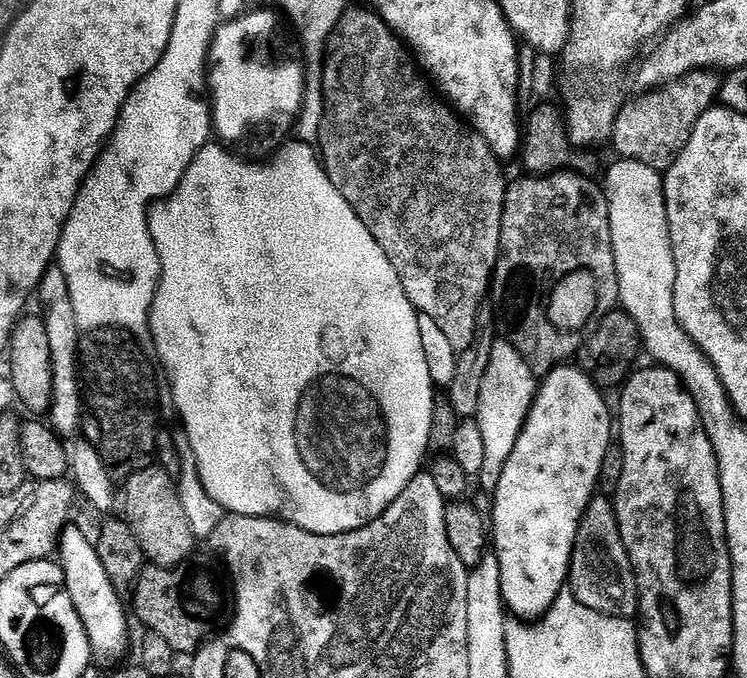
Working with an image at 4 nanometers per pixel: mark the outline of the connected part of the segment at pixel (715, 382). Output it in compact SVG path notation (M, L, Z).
M620 158L617 161L602 184L608 193L610 206L610 238L618 270L619 307L628 312L639 326L643 351L647 355L649 352L659 367L678 374L680 383L687 388L695 403L710 394L716 404L728 397L718 378L718 370L714 370L710 358L706 358L690 334L682 330L674 310L676 263L666 214L664 176L661 169L651 168L637 160Z

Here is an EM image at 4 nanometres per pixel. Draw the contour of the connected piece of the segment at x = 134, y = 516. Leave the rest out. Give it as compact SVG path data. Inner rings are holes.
M160 467L138 470L127 477L128 485L124 490L122 488L122 510L124 506L123 515L142 546L145 561L163 568L176 568L197 551L198 541L194 530L190 530L190 518L186 518L186 509L182 507L173 473L171 476Z

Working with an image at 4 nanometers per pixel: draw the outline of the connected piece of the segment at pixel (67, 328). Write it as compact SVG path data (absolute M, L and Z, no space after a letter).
M59 266L46 270L38 289L38 300L44 303L42 315L46 322L46 334L50 338L50 352L54 362L54 378L52 379L52 407L50 424L61 437L72 436L80 428L80 408L82 412L82 385L78 357L80 354L80 337L82 330L78 326L78 318L74 318L74 302L70 298L70 290L66 282L66 274L62 274Z

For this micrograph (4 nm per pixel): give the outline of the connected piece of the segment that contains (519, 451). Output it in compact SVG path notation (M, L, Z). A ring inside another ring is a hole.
M561 366L548 373L539 381L536 400L532 404L530 414L524 423L522 434L518 434L518 442L514 442L514 454L506 462L506 466L500 475L500 481L496 483L494 495L496 501L492 504L492 516L490 512L490 536L494 541L494 554L500 563L500 573L502 574L502 594L507 611L513 617L525 622L535 621L537 618L546 615L552 608L552 603L560 597L569 583L568 571L572 565L572 551L576 545L576 535L580 529L580 524L584 521L584 516L588 513L590 502L597 495L600 475L602 474L603 462L609 448L614 444L614 416L608 413L608 404L604 401L605 393L586 375L584 369L579 366Z

